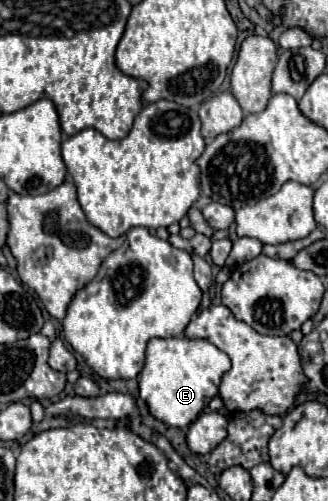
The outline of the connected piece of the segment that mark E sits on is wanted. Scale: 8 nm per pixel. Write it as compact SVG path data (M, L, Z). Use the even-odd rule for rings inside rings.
M151 338L147 344L147 360L141 370L139 394L147 402L149 412L167 426L185 428L197 420L203 408L219 394L223 374L231 368L229 356L201 338Z

